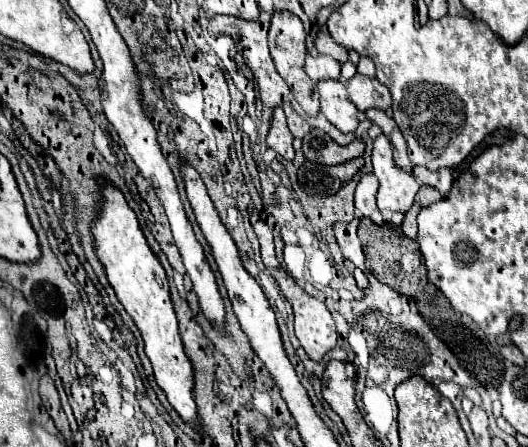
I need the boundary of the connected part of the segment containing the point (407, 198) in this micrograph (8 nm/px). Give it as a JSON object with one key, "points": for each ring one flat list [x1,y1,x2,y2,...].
{"points":[[379,136,373,142,373,174,379,178,377,206,383,214,407,212,413,206,413,198,421,184,413,172,397,166,391,156,391,142,387,136]]}

